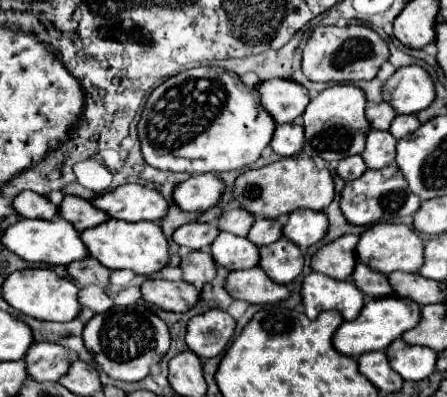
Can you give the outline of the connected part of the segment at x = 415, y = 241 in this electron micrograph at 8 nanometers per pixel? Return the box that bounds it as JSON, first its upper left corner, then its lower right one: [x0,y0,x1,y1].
[356,223,424,275]

